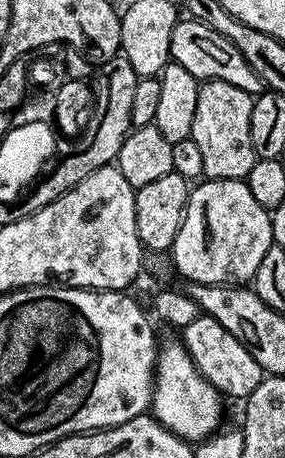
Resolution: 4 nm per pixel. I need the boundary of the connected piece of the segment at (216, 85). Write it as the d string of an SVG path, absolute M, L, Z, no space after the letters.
M206 80L197 93L197 113L193 113L193 129L191 139L197 146L204 161L204 176L207 179L242 179L246 180L249 169L253 169L257 158L253 149L253 137L249 137L249 117L253 117L254 98L245 89L237 89L237 85L229 85L229 81Z

